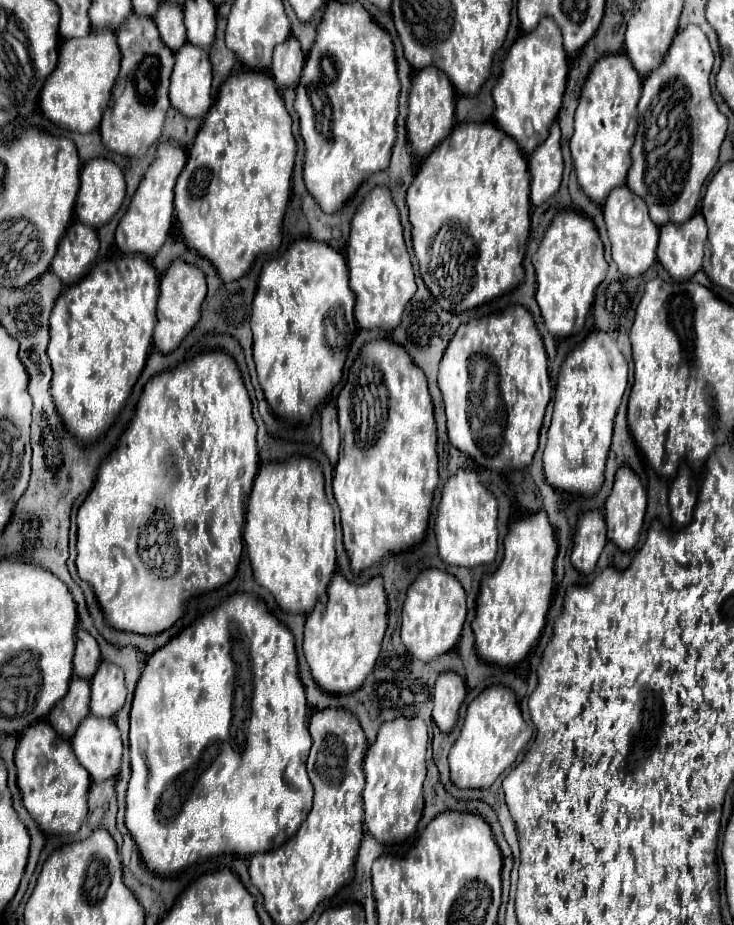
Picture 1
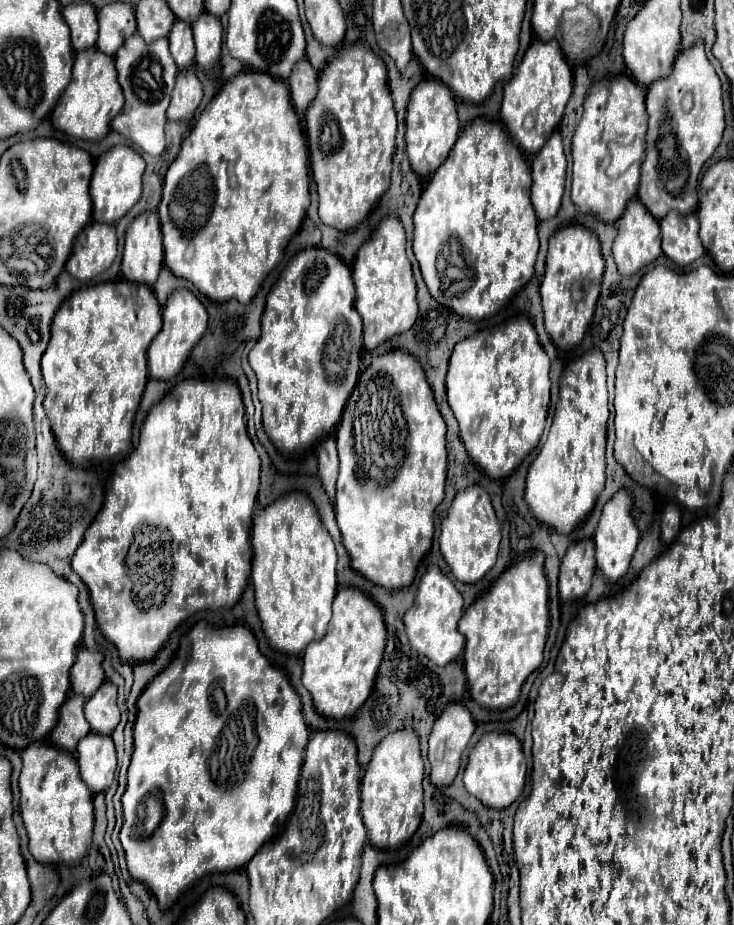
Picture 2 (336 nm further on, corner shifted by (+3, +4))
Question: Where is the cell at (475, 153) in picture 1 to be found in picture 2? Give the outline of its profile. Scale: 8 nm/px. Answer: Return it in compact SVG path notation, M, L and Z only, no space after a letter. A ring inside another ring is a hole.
M475 119L463 127L449 161L429 177L413 215L413 253L433 299L449 305L457 315L479 321L495 315L533 277L539 251L537 217L529 201L531 173L519 147L497 121Z

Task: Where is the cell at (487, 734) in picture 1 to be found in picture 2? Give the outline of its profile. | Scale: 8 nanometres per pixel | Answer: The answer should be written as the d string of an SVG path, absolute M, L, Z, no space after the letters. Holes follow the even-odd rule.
M491 731L483 733L475 743L473 751L469 753L463 781L465 789L481 803L493 809L503 809L509 807L519 797L519 793L525 787L525 777L527 777L527 761L517 737L511 733Z

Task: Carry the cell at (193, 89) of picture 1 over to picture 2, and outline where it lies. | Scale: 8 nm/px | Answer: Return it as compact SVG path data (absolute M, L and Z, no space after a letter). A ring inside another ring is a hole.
M191 65L187 69L181 69L177 75L173 99L169 103L169 113L167 117L171 121L183 121L191 119L195 109L199 107L203 97L203 85L197 77L197 67Z

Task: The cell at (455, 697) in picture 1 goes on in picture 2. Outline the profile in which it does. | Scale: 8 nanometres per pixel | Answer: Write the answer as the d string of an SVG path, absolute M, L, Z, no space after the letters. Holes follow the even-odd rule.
M451 701L445 705L445 709L441 711L441 715L437 717L437 721L433 723L431 735L429 735L429 763L431 763L431 783L437 787L445 787L451 785L459 765L461 765L461 755L471 739L475 731L475 721L469 713L469 709L459 703L459 701Z

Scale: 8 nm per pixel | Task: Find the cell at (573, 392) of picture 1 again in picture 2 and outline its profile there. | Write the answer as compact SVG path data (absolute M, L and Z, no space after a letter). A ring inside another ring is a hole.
M591 349L583 355L574 358L565 368L559 385L559 403L555 407L553 423L547 435L543 449L539 451L537 459L531 463L527 473L527 487L525 497L537 519L557 533L571 533L575 525L585 521L591 513L595 499L603 491L605 485L605 439L607 439L607 373L605 373L605 359L599 349Z

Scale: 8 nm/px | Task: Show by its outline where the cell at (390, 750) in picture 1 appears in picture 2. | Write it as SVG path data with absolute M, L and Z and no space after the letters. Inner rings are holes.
M399 729L375 747L361 781L361 815L371 845L377 845L379 849L397 849L411 839L423 815L421 781L423 759L419 733L415 729Z

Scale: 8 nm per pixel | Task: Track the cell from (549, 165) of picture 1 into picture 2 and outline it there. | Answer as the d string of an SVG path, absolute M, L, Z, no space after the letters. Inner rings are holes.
M555 131L541 149L541 153L537 153L537 157L531 163L531 171L533 171L531 203L535 207L535 213L541 221L551 219L561 207L567 171L559 131Z

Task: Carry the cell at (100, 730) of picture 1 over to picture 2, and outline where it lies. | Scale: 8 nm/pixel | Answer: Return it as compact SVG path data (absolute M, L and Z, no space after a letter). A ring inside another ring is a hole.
M91 731L89 737L77 745L77 763L81 769L81 779L89 785L89 789L93 793L105 791L113 783L117 769L113 739Z

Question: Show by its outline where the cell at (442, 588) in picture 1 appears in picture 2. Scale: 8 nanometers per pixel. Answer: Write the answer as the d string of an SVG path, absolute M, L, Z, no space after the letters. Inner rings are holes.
M431 565L423 573L419 587L417 587L417 597L413 607L405 613L405 633L409 637L411 647L431 659L437 665L447 665L463 655L465 639L457 631L457 623L463 617L463 597L455 589L455 585L441 573L439 567Z

